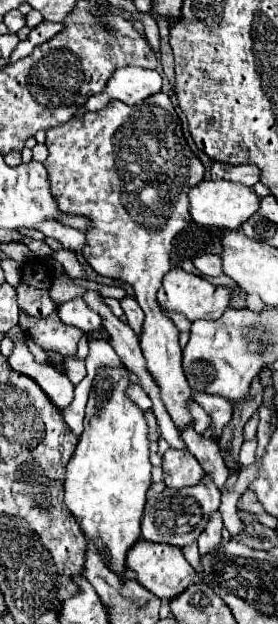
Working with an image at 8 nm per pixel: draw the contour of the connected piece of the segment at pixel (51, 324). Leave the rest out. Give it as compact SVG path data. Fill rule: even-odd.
M54 311L48 317L32 317L28 313L20 313L18 327L30 335L34 343L44 347L46 351L58 351L62 357L74 355L76 345L82 337L82 331L70 325L64 325L58 317L58 311Z

